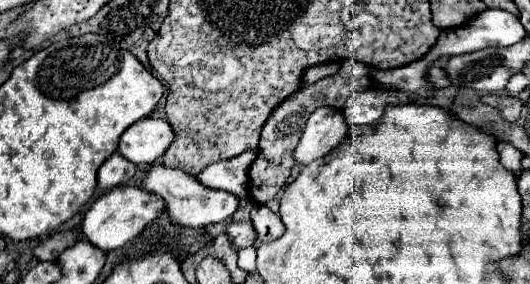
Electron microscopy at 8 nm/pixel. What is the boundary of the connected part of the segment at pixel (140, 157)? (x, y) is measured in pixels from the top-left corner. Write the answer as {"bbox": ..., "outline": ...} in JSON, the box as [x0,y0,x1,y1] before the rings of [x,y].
{"bbox":[119,119,175,165],"outline":[[[141,119],[119,139],[119,153],[135,165],[151,165],[171,145],[175,133],[165,119]]]}

